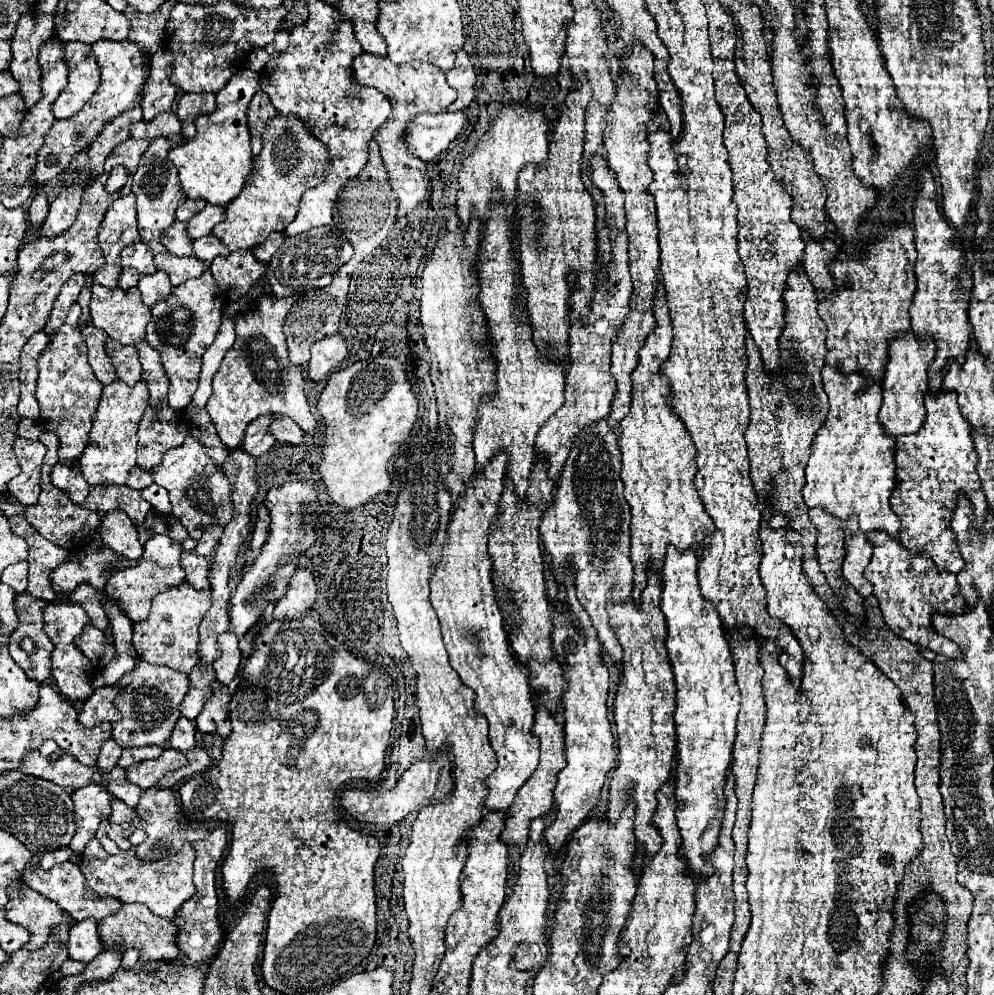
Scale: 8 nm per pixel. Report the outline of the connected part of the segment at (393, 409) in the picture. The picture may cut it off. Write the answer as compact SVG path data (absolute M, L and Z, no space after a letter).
M406 355L360 359L330 375L318 401L326 435L318 473L332 503L354 511L391 486L388 469L392 451L398 451L408 439L410 427L414 427L418 413L422 413L422 393L430 393L430 389L434 387L420 389L406 383Z

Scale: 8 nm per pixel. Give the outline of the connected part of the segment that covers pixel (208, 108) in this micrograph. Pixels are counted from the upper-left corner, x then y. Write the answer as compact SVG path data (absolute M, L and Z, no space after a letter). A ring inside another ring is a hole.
M184 93L178 101L178 117L182 123L182 137L192 139L196 135L194 121L200 115L212 113L216 109L216 95L214 93Z

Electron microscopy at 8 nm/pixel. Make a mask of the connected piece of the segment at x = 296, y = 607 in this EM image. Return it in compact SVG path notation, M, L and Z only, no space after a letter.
M298 567L288 581L286 593L278 599L274 617L286 619L294 615L304 615L316 603L316 581L312 573L304 567Z

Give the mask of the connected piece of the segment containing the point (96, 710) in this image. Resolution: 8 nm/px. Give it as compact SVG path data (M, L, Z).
M100 687L96 689L84 703L82 707L82 713L78 715L78 721L84 725L84 727L96 727L104 721L108 723L114 723L116 721L116 707L114 707L114 697L118 695L118 689L116 687Z

